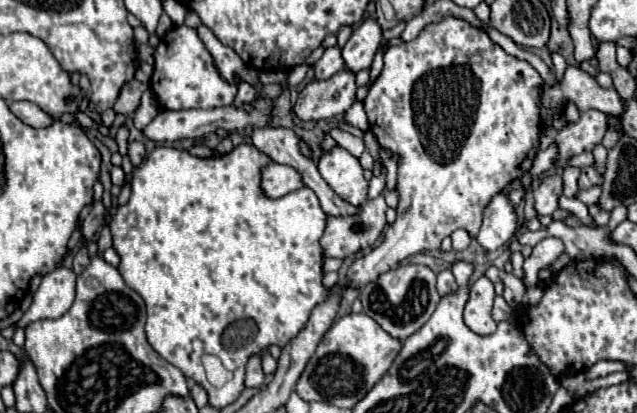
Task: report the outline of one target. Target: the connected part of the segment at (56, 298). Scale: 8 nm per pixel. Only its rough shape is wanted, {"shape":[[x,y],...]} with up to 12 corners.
{"shape":[[64,265],[44,275],[16,323],[62,317],[74,303],[76,275]]}

